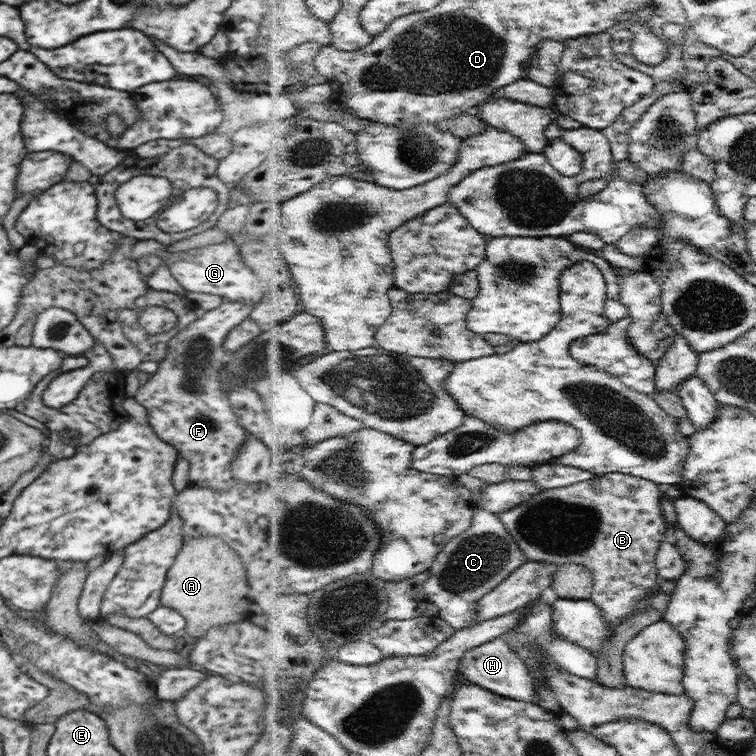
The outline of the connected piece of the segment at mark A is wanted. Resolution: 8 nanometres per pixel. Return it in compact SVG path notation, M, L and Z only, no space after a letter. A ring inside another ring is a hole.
M220 537L185 538L183 548L168 569L166 582L161 590L161 605L177 610L185 618L187 625L184 630L191 637L200 638L213 627L242 620L246 606L252 602L248 596L250 586L246 582L246 570L242 564L238 564L238 554L228 546Z

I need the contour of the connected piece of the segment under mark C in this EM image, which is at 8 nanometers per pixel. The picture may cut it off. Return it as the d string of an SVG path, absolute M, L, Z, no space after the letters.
M479 509L472 527L460 537L453 538L436 560L426 583L426 594L440 608L441 617L451 622L459 632L478 622L483 598L529 561L531 559L512 536L501 516Z

